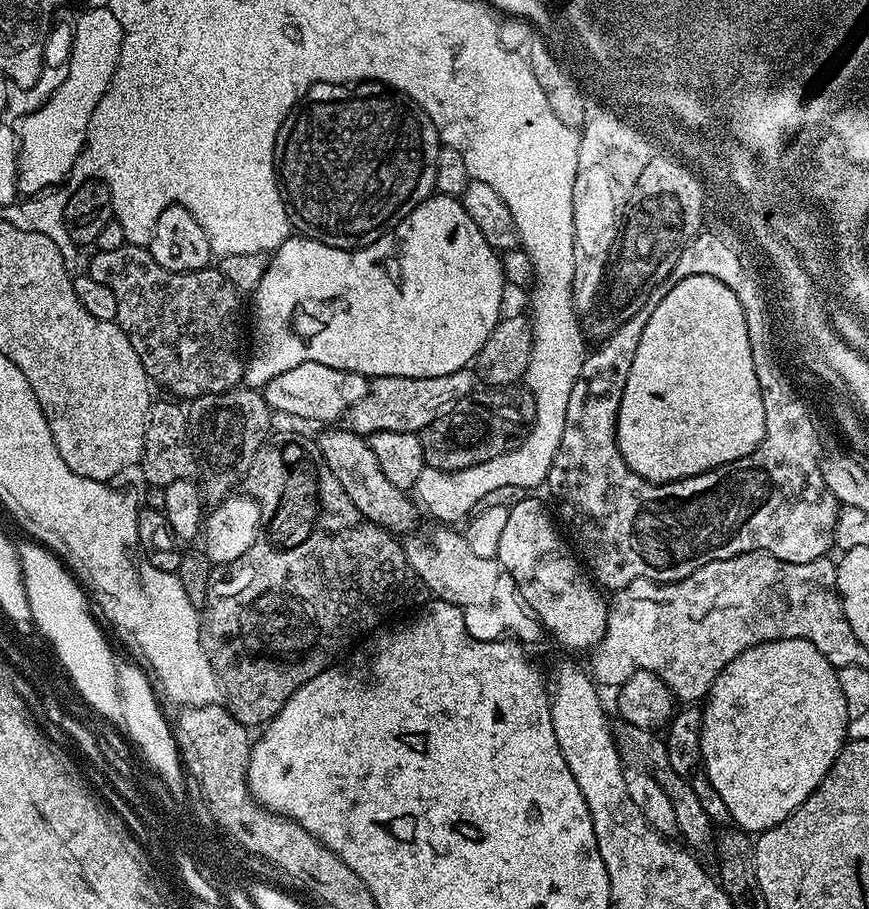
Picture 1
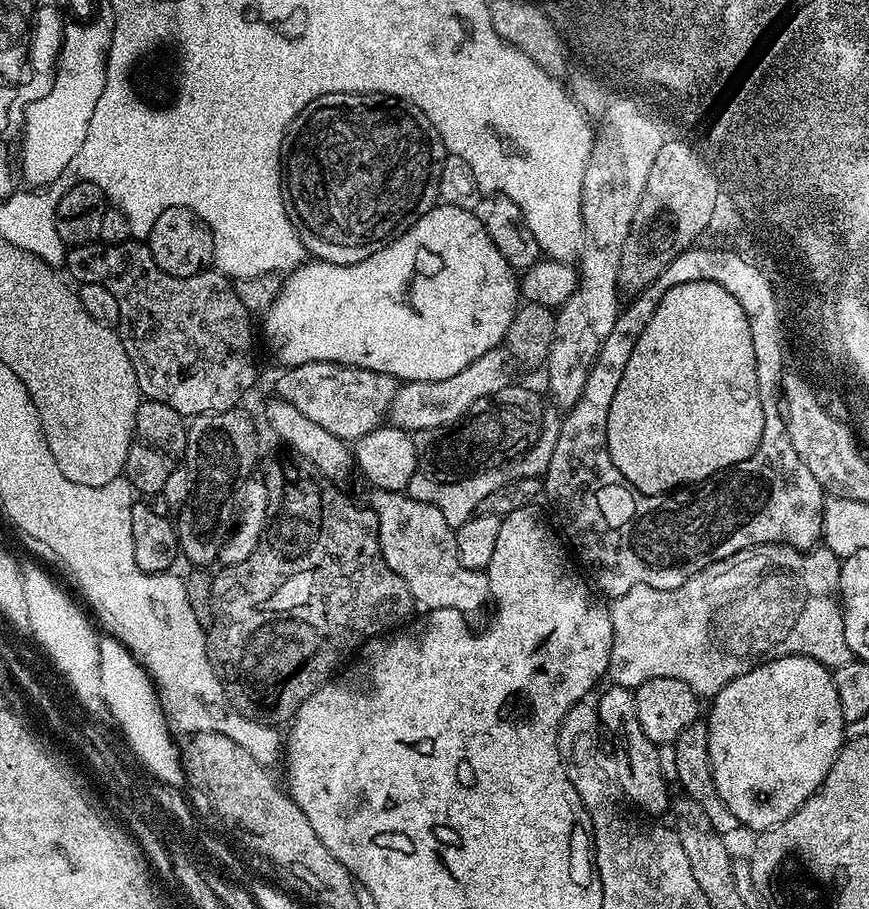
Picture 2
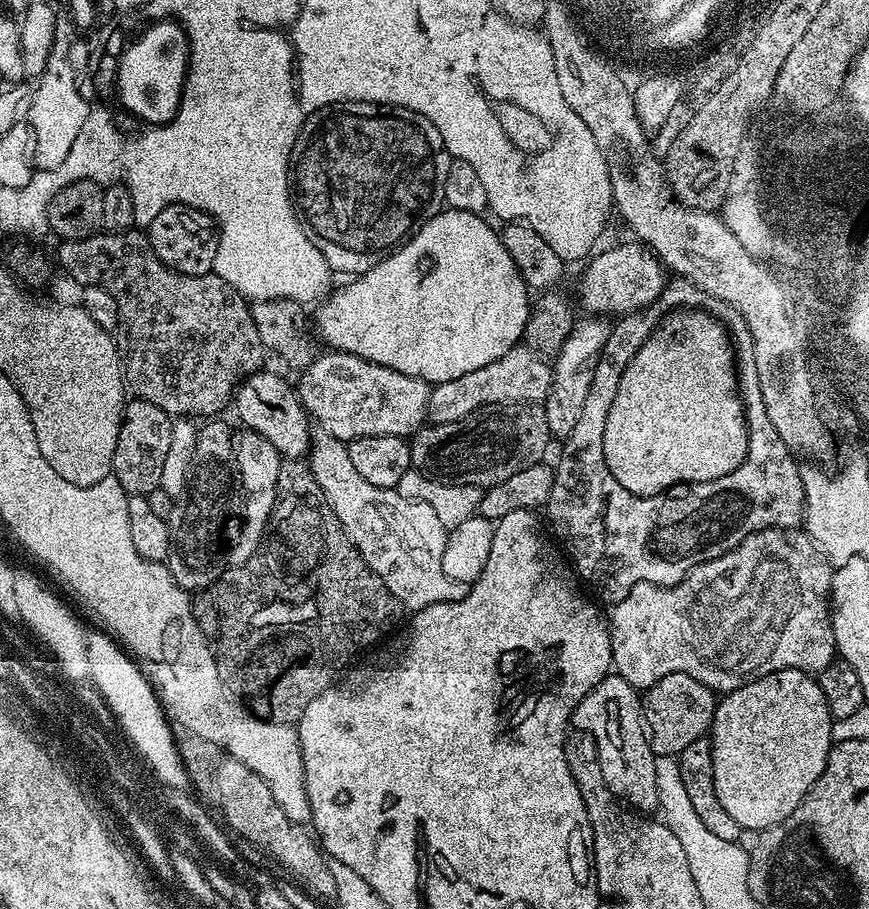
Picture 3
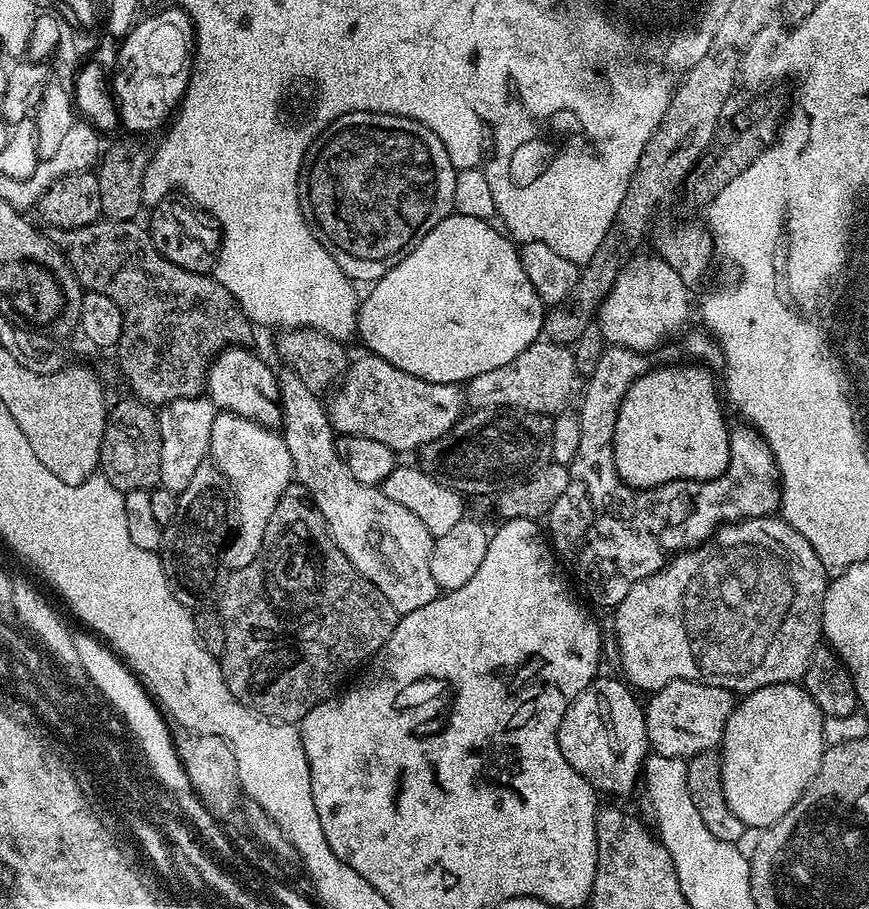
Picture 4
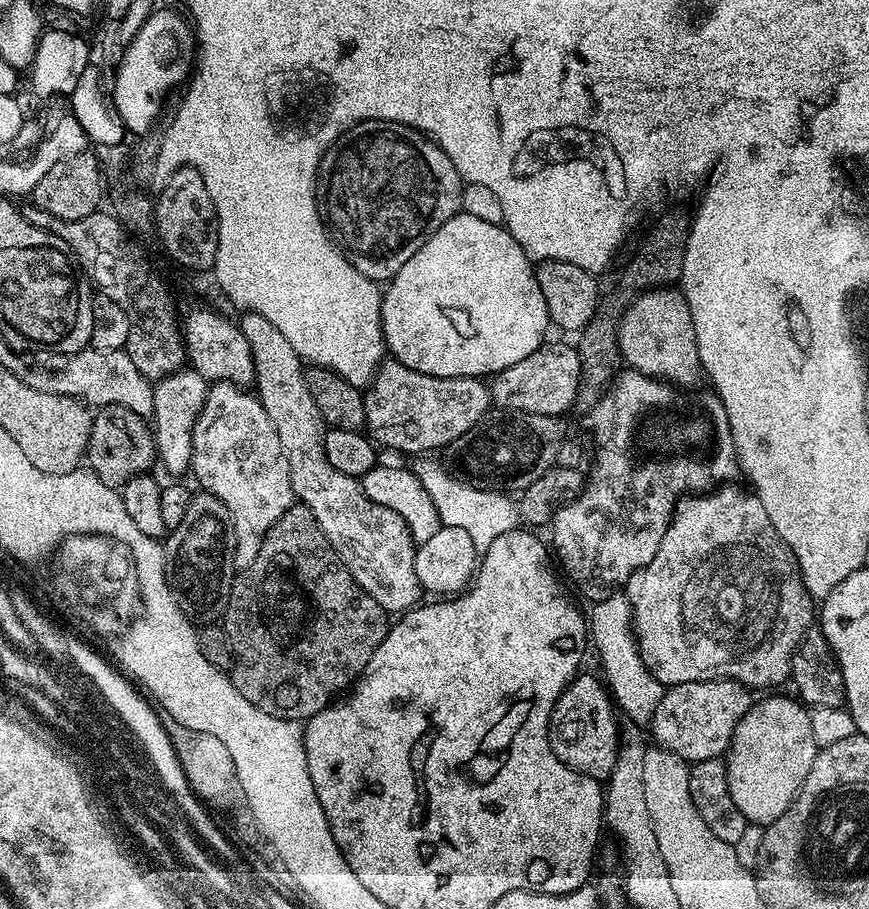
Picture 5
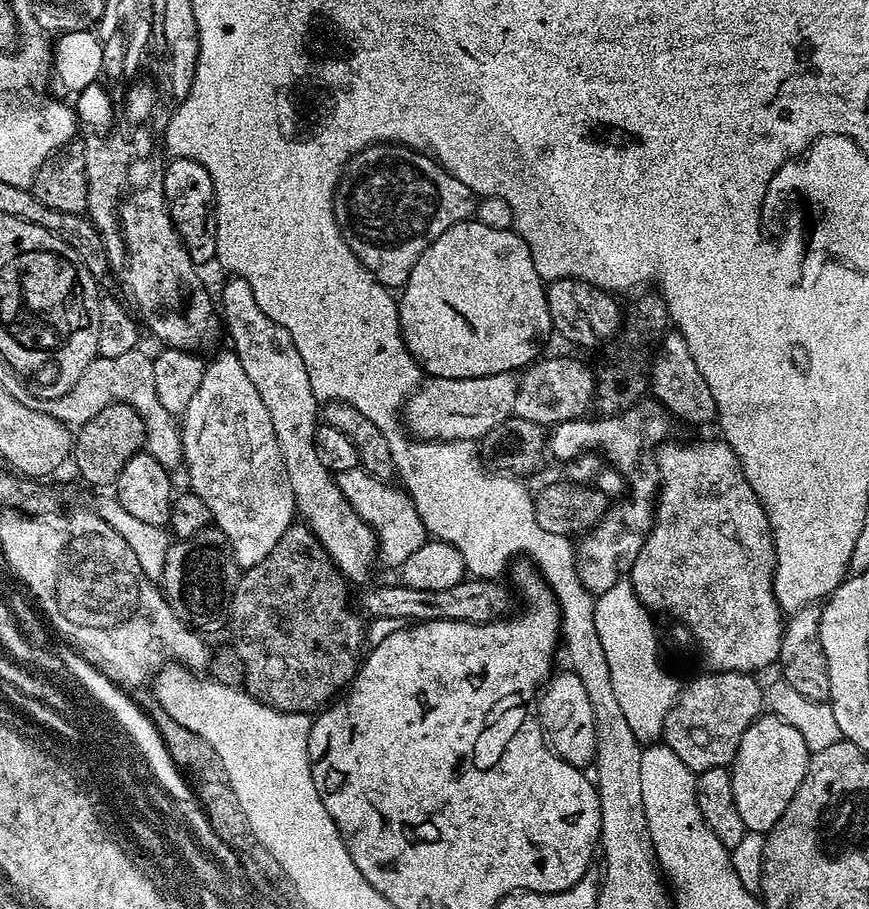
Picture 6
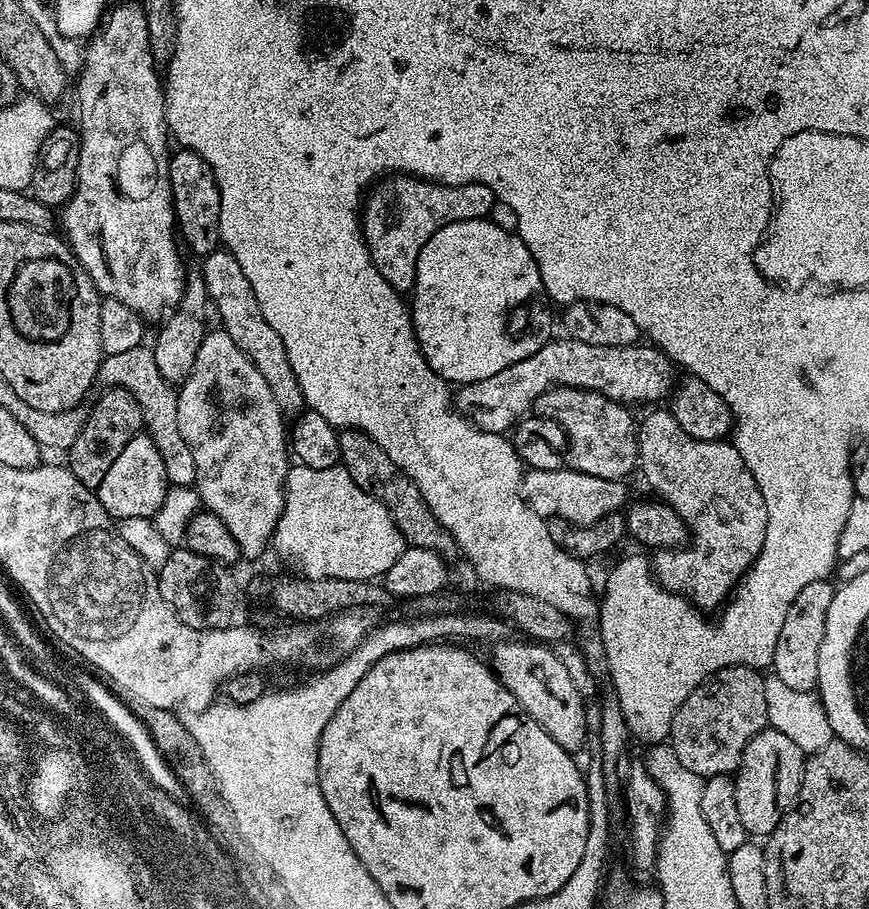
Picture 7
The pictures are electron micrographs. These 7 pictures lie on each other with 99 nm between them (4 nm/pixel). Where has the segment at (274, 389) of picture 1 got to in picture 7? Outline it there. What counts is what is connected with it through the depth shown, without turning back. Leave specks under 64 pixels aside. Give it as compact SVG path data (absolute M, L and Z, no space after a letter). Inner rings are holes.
M571 338L563 339L549 339L548 343L543 344L537 352L530 354L530 358L522 358L522 362L514 362L514 366L506 366L506 370L493 374L490 378L482 378L482 382L459 385L454 392L455 410L460 412L471 424L482 430L504 434L535 405L536 399L545 390L553 386L585 388L611 400L617 400L619 404L625 406L640 404L643 400L660 400L664 395L665 399L673 391L672 371L674 371L674 365L668 359L667 354L655 346L640 348L639 343L630 346L590 346L590 342L578 342Z

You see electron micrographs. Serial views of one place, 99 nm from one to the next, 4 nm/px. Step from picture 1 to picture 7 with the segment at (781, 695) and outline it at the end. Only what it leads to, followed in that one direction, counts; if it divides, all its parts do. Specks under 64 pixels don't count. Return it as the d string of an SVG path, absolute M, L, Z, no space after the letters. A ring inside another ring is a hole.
M770 726L762 731L746 746L742 762L735 773L738 815L742 817L742 826L746 826L749 837L766 838L776 829L785 812L795 805L800 795L800 780L804 776L806 753L786 734Z

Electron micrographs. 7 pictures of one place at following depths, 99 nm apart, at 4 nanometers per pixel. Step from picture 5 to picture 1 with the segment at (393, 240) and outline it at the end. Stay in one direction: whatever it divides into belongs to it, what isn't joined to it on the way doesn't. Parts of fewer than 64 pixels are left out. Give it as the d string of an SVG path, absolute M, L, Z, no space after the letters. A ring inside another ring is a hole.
M360 82L355 86L313 84L312 89L306 93L303 100L284 119L284 125L280 127L280 136L276 140L278 183L286 197L291 227L301 236L308 236L312 240L335 248L364 248L367 244L374 243L375 240L382 238L396 225L401 224L423 200L428 199L437 191L436 171L438 170L441 147L440 135L436 132L434 122L430 122L428 115L403 92L397 92L375 82Z

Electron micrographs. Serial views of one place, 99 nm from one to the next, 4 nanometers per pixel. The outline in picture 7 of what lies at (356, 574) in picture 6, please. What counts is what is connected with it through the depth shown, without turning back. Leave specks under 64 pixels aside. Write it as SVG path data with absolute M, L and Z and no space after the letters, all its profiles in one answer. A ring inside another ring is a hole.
M217 250L203 257L202 275L204 285L208 291L208 298L211 307L216 308L220 315L223 331L238 342L238 346L258 366L258 374L266 378L270 386L270 394L274 394L274 402L285 413L299 414L305 411L304 395L294 378L294 370L290 366L290 358L286 358L286 346L282 346L282 338L278 338L274 326L262 318L262 310L258 310L258 298L254 298L254 289L250 287L250 278L246 278L246 273L242 266L238 266L238 258L226 250Z

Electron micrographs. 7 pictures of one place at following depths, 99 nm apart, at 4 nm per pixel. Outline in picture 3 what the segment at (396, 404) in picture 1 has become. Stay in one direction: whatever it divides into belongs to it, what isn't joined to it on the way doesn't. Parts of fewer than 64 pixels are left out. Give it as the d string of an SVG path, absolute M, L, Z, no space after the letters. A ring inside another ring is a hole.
M518 343L506 350L502 358L490 362L490 366L470 370L470 374L462 374L462 378L450 378L450 382L435 385L428 393L428 420L434 424L458 422L458 418L466 418L466 414L491 404L540 404L551 388L552 367L535 348Z

